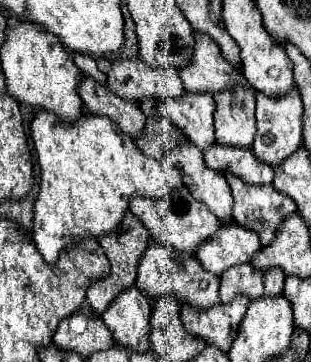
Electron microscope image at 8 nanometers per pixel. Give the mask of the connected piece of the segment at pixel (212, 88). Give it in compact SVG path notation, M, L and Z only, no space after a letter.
M194 31L194 41L196 49L190 61L178 69L186 91L216 93L236 85L250 87L248 81L222 57L220 47L212 41L212 37L204 37L204 33Z

